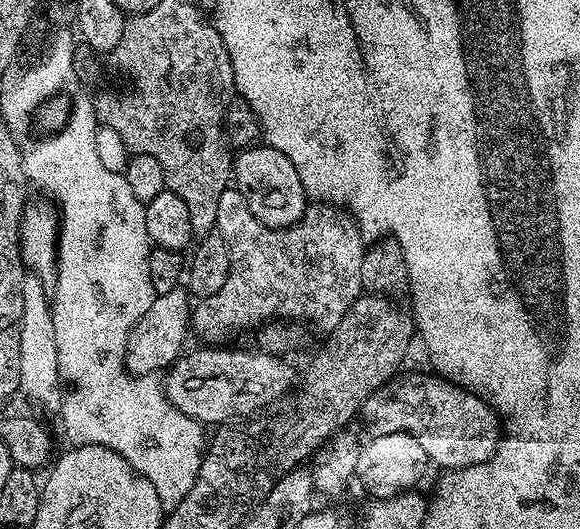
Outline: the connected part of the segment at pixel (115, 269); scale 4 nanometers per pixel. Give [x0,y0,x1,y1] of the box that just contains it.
[22,96,208,510]

